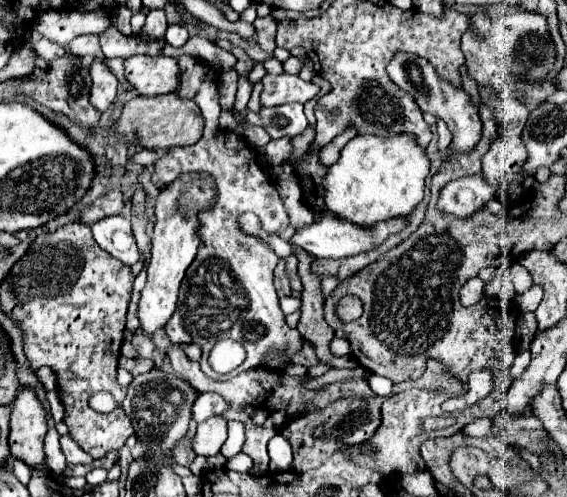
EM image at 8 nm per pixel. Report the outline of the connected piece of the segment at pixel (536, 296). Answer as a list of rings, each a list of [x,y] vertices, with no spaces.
[[[533,285],[528,292],[517,295],[515,300],[522,313],[534,312],[539,306],[543,297],[543,289],[538,285]]]

